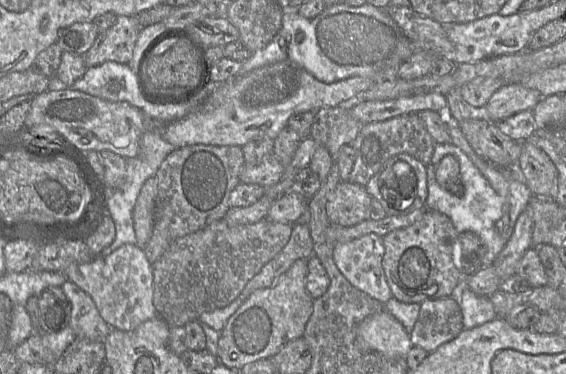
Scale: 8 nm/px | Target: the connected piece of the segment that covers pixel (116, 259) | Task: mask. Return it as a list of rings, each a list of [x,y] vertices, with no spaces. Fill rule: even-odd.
[[[125,244],[107,256],[95,256],[92,261],[70,265],[63,273],[67,281],[76,284],[93,299],[101,317],[112,328],[131,331],[157,316],[154,304],[154,276],[144,250],[136,244]]]

